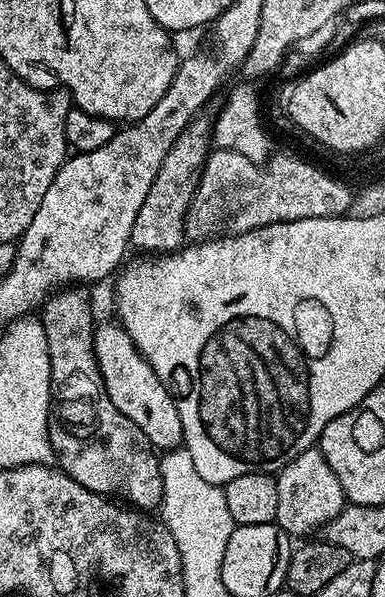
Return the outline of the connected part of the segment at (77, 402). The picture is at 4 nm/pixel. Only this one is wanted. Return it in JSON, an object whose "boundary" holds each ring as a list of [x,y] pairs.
{"boundary":[[[77,286],[62,288],[45,301],[39,312],[51,362],[49,441],[56,463],[79,486],[100,496],[120,498],[138,510],[156,509],[163,494],[158,457],[147,434],[127,414],[119,414],[107,394],[93,353],[93,308],[81,292]]]}

